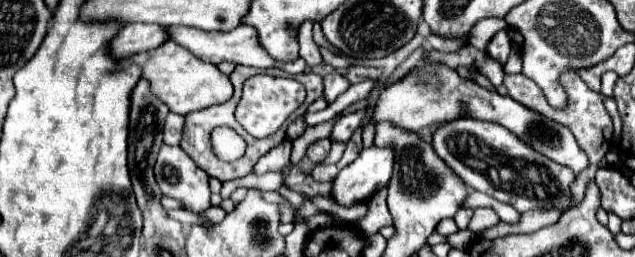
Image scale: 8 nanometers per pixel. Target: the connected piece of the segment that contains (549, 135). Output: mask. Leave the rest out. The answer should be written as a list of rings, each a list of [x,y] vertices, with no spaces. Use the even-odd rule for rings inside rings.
[[[429,51],[423,53],[423,59],[415,69],[411,69],[403,79],[389,85],[377,107],[375,107],[375,119],[377,121],[391,121],[397,127],[419,131],[423,127],[429,127],[433,123],[451,121],[455,117],[467,117],[467,119],[481,119],[491,121],[507,127],[511,133],[515,133],[525,145],[533,147],[541,155],[547,155],[547,159],[553,159],[559,165],[565,165],[573,169],[575,173],[583,171],[589,161],[587,155],[579,149],[575,143],[573,133],[569,127],[543,117],[541,113],[523,107],[519,101],[511,99],[509,95],[499,95],[497,91],[487,91],[485,87],[479,87],[473,81],[463,79],[455,69],[443,65],[443,63],[431,63]]]

